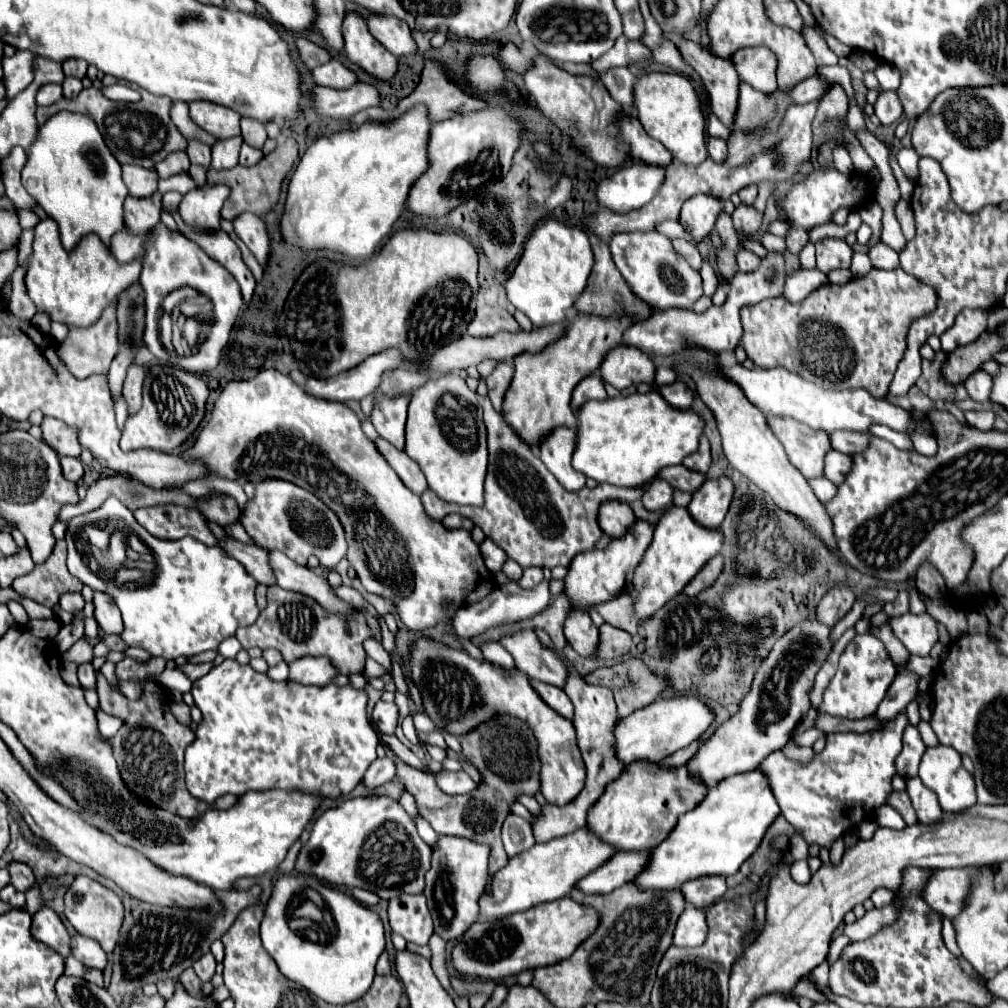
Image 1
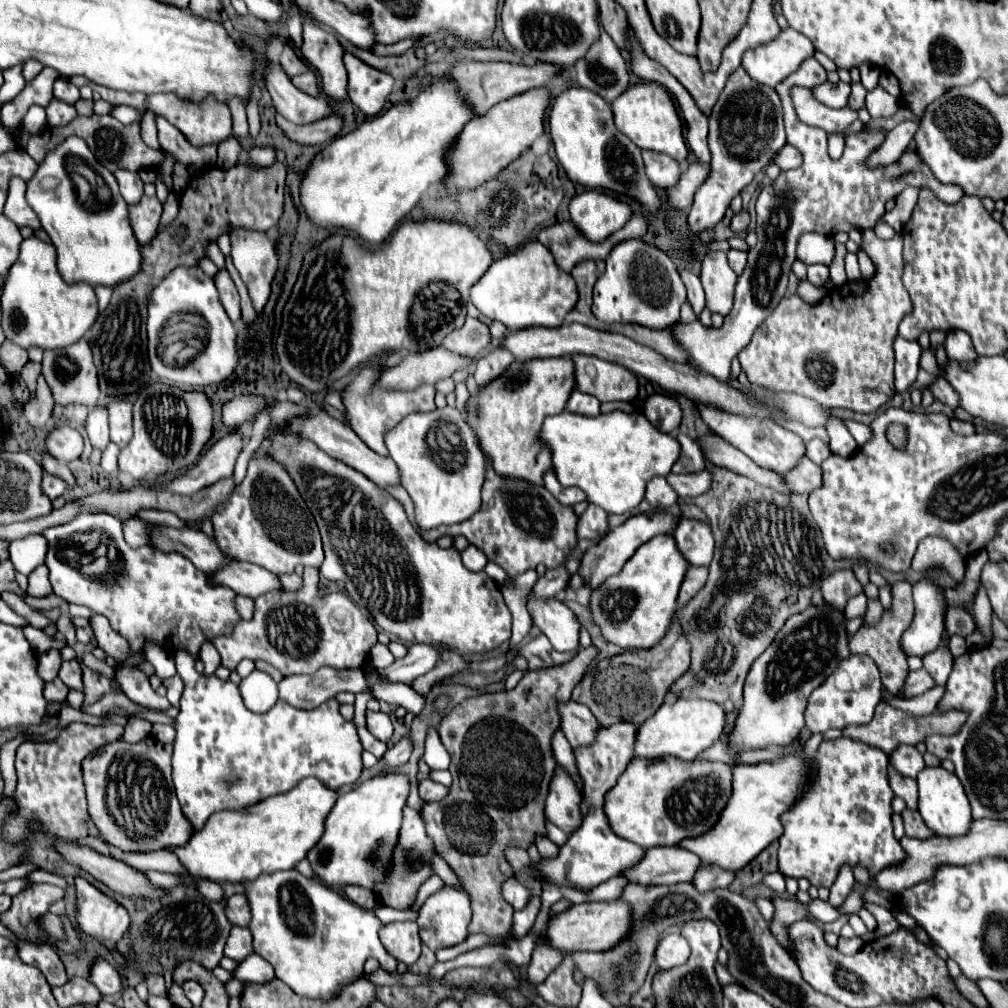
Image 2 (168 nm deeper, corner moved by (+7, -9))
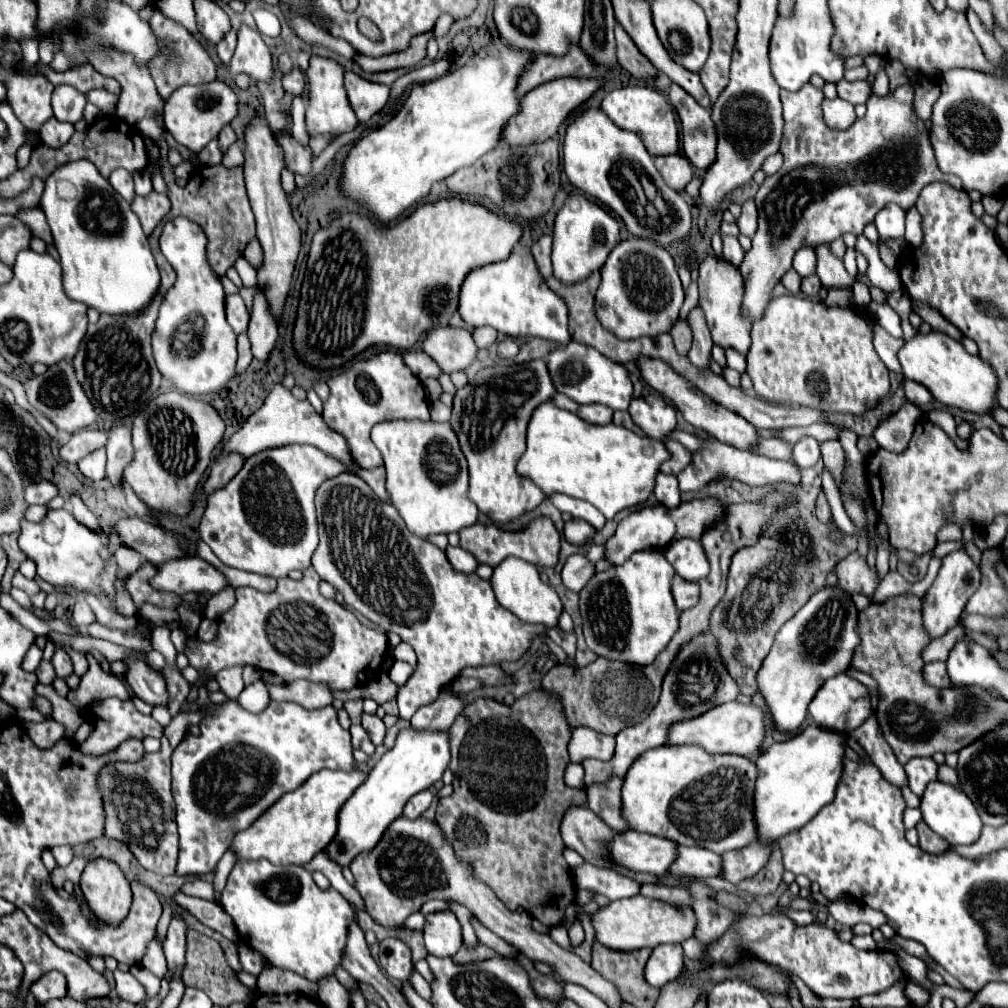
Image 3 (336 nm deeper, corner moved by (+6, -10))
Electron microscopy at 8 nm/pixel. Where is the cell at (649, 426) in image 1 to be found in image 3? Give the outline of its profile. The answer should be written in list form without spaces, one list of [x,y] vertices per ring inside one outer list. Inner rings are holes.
[[[545,402],[531,416],[527,450],[517,464],[517,472],[531,478],[545,496],[563,492],[587,500],[611,520],[625,508],[645,504],[665,460],[669,460],[669,450],[661,440],[655,442],[653,438],[637,436],[613,422],[605,426],[589,424],[573,412],[561,410],[553,402]]]

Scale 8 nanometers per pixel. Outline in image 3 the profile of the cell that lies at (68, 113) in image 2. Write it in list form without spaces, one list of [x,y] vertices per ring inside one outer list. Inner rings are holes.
[[[51,116],[43,126],[41,126],[41,142],[51,146],[51,148],[59,148],[65,142],[69,142],[69,138],[73,136],[75,128],[73,124],[65,124],[61,120],[57,120],[55,116]]]

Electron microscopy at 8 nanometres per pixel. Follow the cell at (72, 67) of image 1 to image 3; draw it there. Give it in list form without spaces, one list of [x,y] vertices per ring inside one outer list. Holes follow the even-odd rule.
[[[55,86],[51,104],[53,104],[53,114],[59,120],[77,122],[83,116],[83,108],[87,100],[85,100],[85,94],[81,94],[73,86]]]

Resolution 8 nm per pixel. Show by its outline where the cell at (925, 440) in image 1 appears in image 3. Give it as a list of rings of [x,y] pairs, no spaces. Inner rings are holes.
[[[875,326],[875,338],[873,338],[873,344],[875,344],[875,350],[879,354],[879,358],[885,362],[885,366],[891,370],[891,372],[897,372],[901,370],[901,364],[899,364],[899,358],[897,358],[897,352],[905,346],[905,340],[903,338],[891,338],[881,326]]]

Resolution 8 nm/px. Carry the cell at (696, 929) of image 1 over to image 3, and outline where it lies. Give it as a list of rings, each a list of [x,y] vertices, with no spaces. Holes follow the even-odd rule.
[[[659,944],[645,966],[645,980],[661,988],[667,982],[675,980],[681,970],[685,968],[685,956],[683,956],[683,946],[681,944]]]

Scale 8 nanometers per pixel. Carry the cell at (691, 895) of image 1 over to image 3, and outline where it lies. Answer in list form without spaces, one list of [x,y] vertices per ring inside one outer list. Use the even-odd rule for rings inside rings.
[[[755,842],[741,850],[725,852],[725,856],[721,856],[723,858],[721,878],[731,884],[739,884],[741,880],[755,876],[765,866],[769,852],[771,852],[771,846],[755,844]]]

